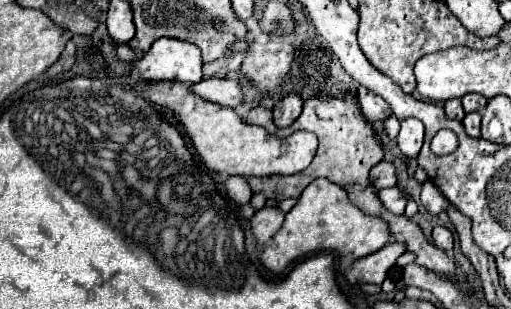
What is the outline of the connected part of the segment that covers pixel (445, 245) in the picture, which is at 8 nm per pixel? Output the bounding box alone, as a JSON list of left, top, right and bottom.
[432,225,454,251]

